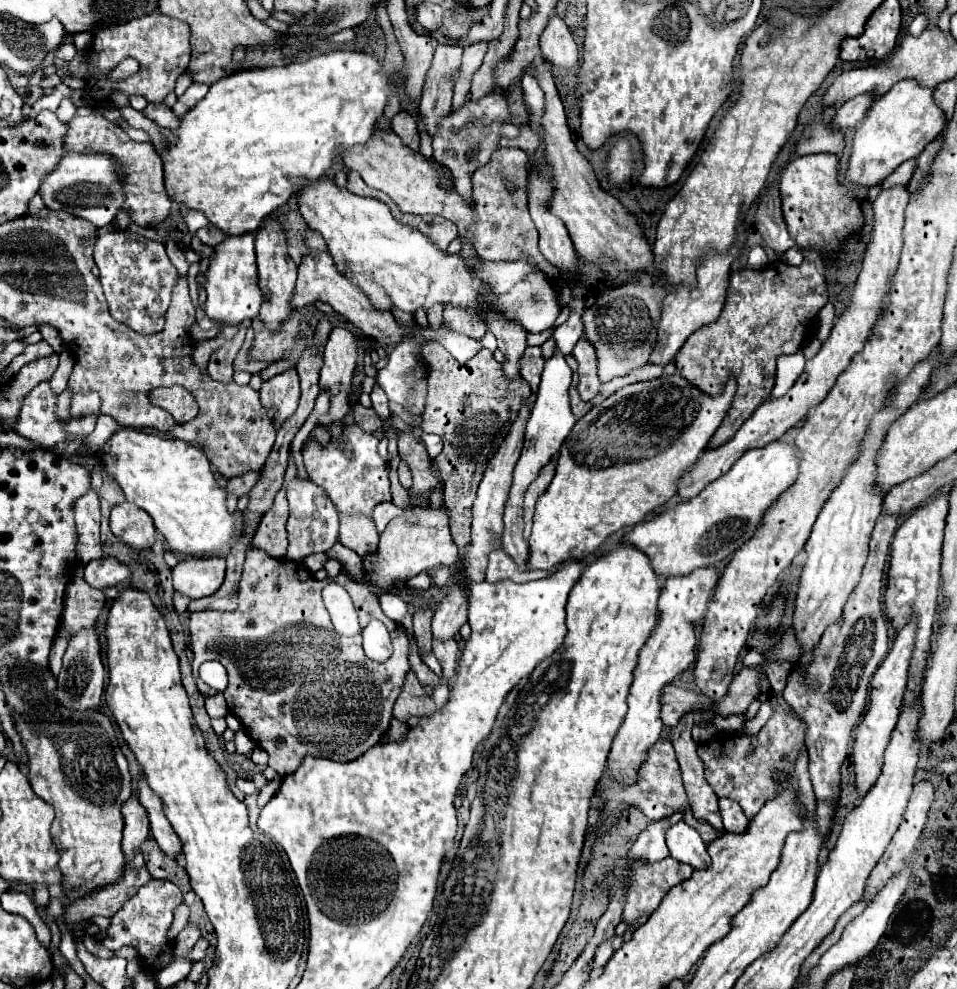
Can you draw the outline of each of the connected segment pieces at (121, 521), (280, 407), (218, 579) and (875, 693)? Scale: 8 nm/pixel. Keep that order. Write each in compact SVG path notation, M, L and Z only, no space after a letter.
M122 503L110 513L110 531L130 549L150 549L156 541L156 529L146 511Z
M288 369L280 375L274 375L272 379L266 379L260 389L260 399L264 407L272 407L278 413L276 425L280 427L298 407L300 381L296 369Z
M222 557L182 559L172 569L174 589L192 599L208 597L214 591L218 591L218 587L222 585L224 571L226 571L226 559Z
M908 623L896 635L892 649L888 651L886 659L880 663L880 667L872 675L870 705L866 707L866 713L864 713L860 725L856 727L856 741L854 741L854 749L852 749L852 763L854 763L854 773L856 773L854 785L856 785L858 797L864 797L874 787L874 783L878 781L878 777L882 773L884 749L886 749L886 745L890 741L890 735L894 731L894 725L898 721L900 707L902 707L902 697L904 697L904 691L906 691L908 663L910 663L910 657L912 657L914 637L916 637L916 623Z

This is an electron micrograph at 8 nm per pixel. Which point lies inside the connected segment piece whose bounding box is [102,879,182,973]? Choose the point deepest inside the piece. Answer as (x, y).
(143, 922)

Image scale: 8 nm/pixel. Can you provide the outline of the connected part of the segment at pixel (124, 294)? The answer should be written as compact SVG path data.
M106 233L94 245L94 261L100 269L100 283L110 315L140 335L154 335L164 329L164 313L170 307L172 287L178 271L170 263L162 243L138 233Z

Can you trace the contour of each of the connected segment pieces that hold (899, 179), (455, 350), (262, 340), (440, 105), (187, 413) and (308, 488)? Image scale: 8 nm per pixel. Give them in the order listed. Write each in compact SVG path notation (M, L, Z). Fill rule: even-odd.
M910 159L902 163L888 178L882 183L882 189L889 189L894 185L906 185L911 179L917 167L916 159Z
M490 331L480 341L467 338L456 332L441 333L438 335L438 342L460 363L471 359L483 347L490 351L496 351L496 339Z
M292 311L284 321L282 321L282 331L278 333L270 333L266 331L266 327L262 325L262 321L256 317L252 319L252 329L256 331L256 337L254 337L254 345L252 345L252 359L258 359L258 361L278 361L284 357L286 349L294 343L294 339L298 337L298 331L300 331L300 313L298 311Z
M438 45L434 61L427 73L420 101L420 117L426 123L430 135L438 127L438 119L448 115L452 107L452 75L460 69L462 59L460 45Z
M180 385L152 391L150 393L150 401L156 403L158 407L166 409L168 413L172 413L172 417L178 423L192 421L198 415L198 407L196 407L194 397L184 387L180 387Z
M296 475L286 487L286 499L290 505L290 517L286 523L290 547L286 557L292 561L302 561L312 553L328 551L338 541L338 511L328 499L326 491L316 483L312 483L310 479L302 479Z

